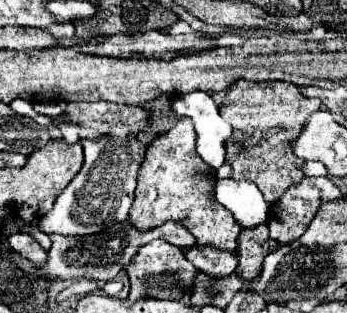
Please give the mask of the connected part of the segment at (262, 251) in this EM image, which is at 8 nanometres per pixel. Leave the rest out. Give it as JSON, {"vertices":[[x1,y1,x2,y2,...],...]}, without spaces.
{"vertices":[[258,224,258,226,260,228,242,230,238,236,236,274,246,278,248,282,262,272,262,262,268,256,268,252,274,252,278,248,278,242,274,242,268,236,268,224]]}

